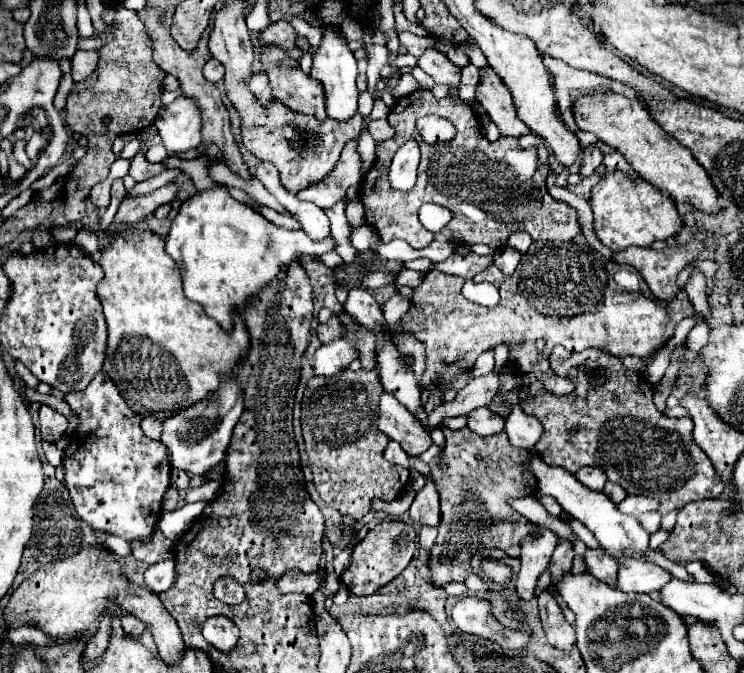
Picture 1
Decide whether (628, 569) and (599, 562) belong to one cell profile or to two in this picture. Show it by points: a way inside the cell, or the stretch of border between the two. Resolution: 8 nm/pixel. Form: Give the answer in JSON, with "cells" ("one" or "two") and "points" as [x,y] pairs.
{"cells":"two","points":[[613,586],[615,580],[617,579],[619,560]]}

